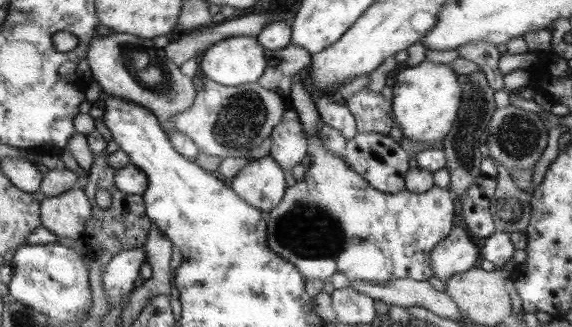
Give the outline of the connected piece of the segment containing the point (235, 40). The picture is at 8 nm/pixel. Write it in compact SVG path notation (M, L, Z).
M239 35L213 43L204 51L200 59L200 67L204 77L224 87L234 87L255 83L268 65L266 50L258 45L257 36Z

